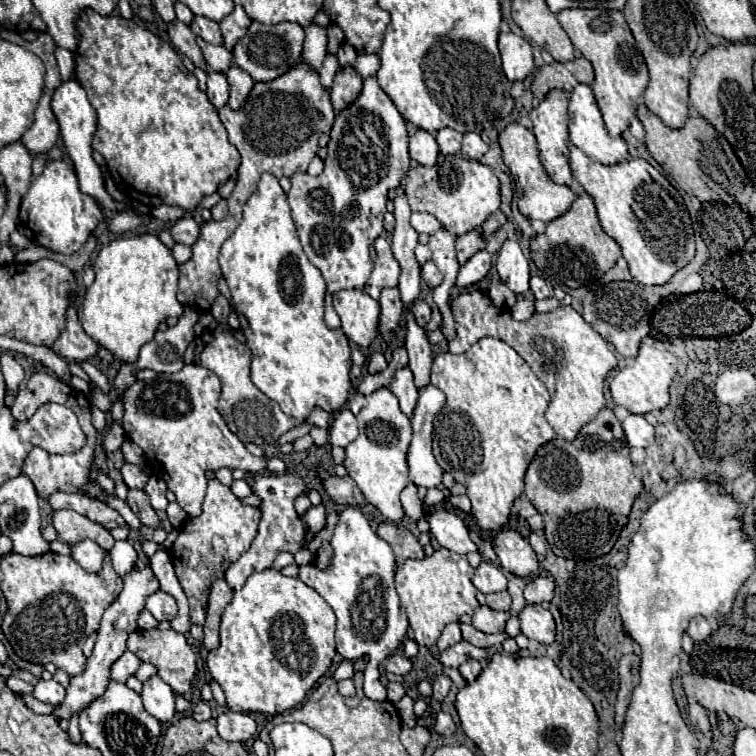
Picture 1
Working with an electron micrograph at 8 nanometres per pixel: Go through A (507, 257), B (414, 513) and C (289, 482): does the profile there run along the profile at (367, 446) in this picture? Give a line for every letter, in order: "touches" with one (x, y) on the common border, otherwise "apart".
A: apart
B: touches (400, 499)
C: apart

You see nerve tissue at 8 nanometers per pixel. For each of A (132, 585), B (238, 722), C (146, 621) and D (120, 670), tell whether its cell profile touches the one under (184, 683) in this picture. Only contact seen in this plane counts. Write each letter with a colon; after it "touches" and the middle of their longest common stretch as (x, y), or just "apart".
A: touches (128, 635)
B: apart
C: touches (148, 629)
D: touches (135, 655)

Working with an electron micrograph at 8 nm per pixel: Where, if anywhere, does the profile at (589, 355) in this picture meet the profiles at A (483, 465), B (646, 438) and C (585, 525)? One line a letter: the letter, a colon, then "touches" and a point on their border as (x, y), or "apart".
A: touches (525, 363)
B: apart
C: touches (580, 427)

